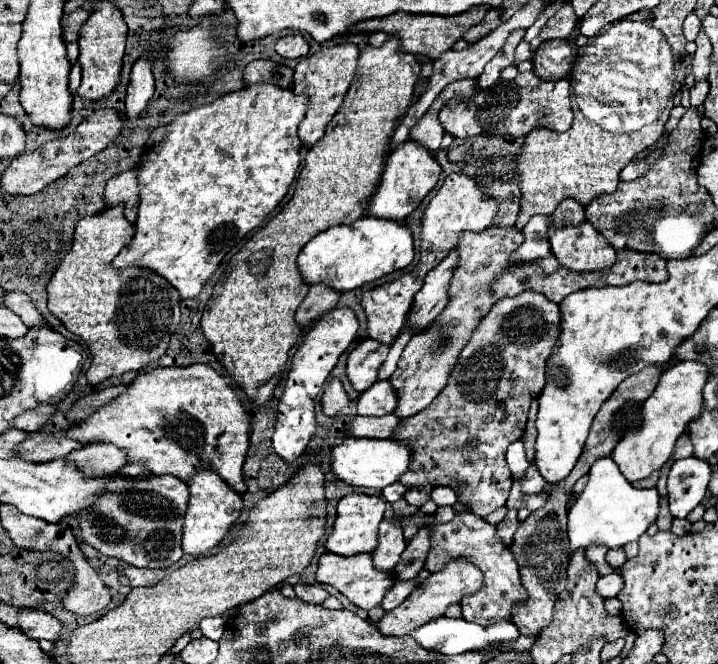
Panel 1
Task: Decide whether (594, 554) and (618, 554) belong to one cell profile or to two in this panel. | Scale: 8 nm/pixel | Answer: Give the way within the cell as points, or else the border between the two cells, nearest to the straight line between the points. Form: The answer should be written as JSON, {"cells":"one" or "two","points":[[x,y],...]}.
{"cells":"two","points":[[608,549],[606,559],[607,562],[615,570]]}

